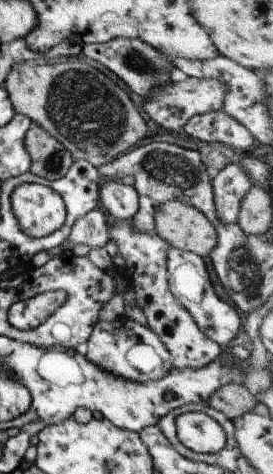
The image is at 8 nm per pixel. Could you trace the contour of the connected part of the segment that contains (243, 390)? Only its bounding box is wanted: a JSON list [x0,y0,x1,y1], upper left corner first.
[207,383,257,420]

